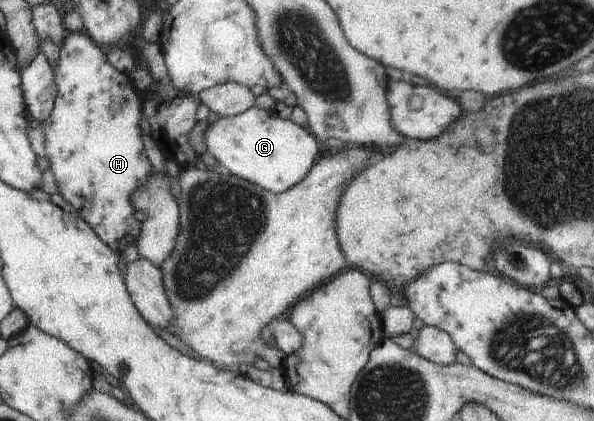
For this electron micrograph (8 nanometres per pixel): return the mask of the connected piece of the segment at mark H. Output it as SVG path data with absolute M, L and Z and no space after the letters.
M67 31L60 46L58 67L56 67L54 71L54 81L57 90L56 98L54 99L53 109L49 117L46 121L41 123L41 129L44 135L45 157L48 158L50 170L52 170L52 174L54 174L56 178L57 193L65 200L67 208L74 210L74 212L78 212L80 218L94 230L98 238L100 238L102 242L105 242L112 252L121 256L122 252L126 250L126 247L136 244L142 224L142 222L134 217L134 212L136 212L137 208L133 205L133 195L139 189L142 189L153 175L153 165L145 153L144 143L142 142L143 138L141 137L140 123L142 122L143 113L141 111L142 95L134 88L127 75L118 71L118 69L108 63L105 49L94 42L84 31Z

